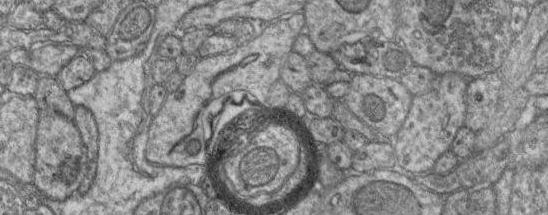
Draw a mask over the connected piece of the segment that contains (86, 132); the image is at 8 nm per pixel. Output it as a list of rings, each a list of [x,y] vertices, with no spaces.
[[[84,106],[75,107],[76,124],[86,148],[86,173],[77,193],[85,194],[90,189],[97,170],[98,131],[92,112]]]

